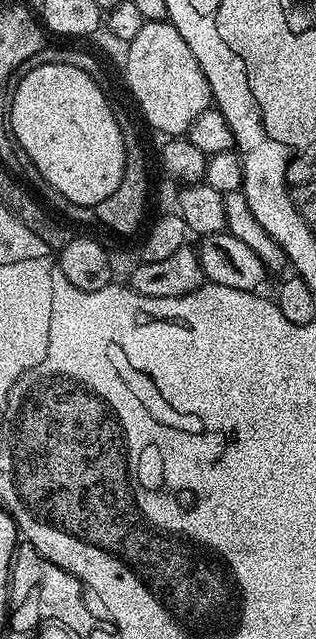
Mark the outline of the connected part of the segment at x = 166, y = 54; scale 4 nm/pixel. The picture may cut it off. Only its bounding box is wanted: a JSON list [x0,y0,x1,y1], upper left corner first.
[125,20,213,136]

